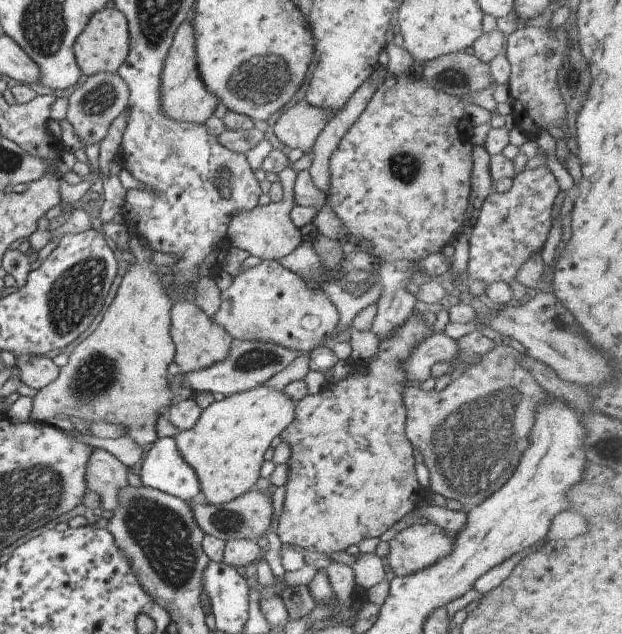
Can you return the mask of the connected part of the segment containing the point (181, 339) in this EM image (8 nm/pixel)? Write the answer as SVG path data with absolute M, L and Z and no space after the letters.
M192 292L184 297L174 296L171 306L169 334L175 349L172 361L178 365L182 373L196 371L222 361L228 353L232 338L220 327L212 317L206 316L194 303Z

